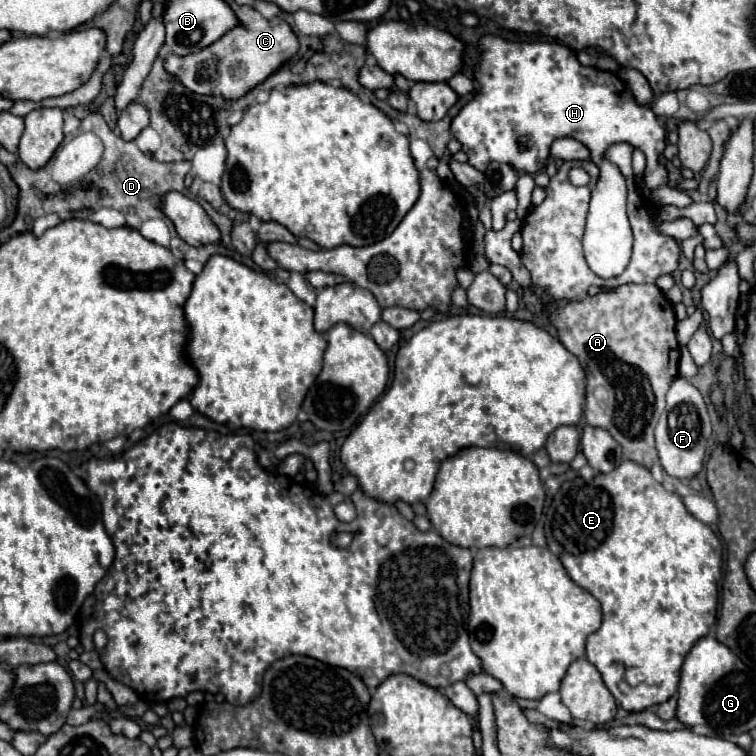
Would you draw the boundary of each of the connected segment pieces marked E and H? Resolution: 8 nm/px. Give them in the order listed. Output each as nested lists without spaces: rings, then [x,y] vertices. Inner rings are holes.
[[[625,461],[615,471],[595,475],[591,481],[583,481],[581,477],[575,477],[573,481],[565,481],[561,485],[561,489],[557,491],[557,495],[553,497],[553,503],[547,509],[545,537],[547,537],[549,551],[561,559],[569,577],[579,587],[587,589],[593,597],[597,597],[597,601],[601,603],[603,625],[599,627],[599,631],[591,633],[589,639],[587,639],[587,659],[599,669],[599,673],[603,677],[603,683],[607,685],[607,689],[611,691],[615,701],[625,711],[643,711],[647,707],[653,707],[653,705],[659,705],[659,703],[667,701],[671,695],[675,695],[677,687],[679,687],[679,675],[681,675],[681,665],[685,661],[685,655],[691,651],[691,647],[701,637],[705,637],[709,633],[709,629],[711,629],[711,625],[715,623],[715,617],[717,617],[717,581],[721,577],[723,547],[721,547],[719,537],[711,531],[711,527],[705,525],[699,519],[695,519],[687,511],[687,507],[683,505],[683,499],[677,493],[671,493],[663,485],[655,483],[649,469],[645,469],[645,467],[641,467],[633,461]]]
[[[483,35],[477,43],[477,49],[481,51],[479,65],[473,71],[475,81],[479,83],[477,95],[461,107],[461,111],[451,121],[451,135],[463,145],[463,151],[469,157],[469,165],[473,165],[479,171],[485,171],[491,161],[507,163],[515,171],[525,173],[537,173],[543,169],[549,147],[559,137],[573,137],[581,141],[589,153],[591,161],[597,167],[603,167],[605,163],[605,149],[613,143],[629,143],[637,149],[641,149],[647,157],[647,169],[645,169],[645,185],[649,189],[657,189],[667,183],[667,171],[659,163],[661,153],[665,149],[665,129],[659,123],[657,115],[649,105],[639,105],[619,75],[611,71],[601,71],[597,67],[583,67],[573,49],[569,49],[563,43],[513,43],[505,41],[497,35]],[[527,135],[533,139],[533,147],[523,151],[519,147],[519,137]]]

